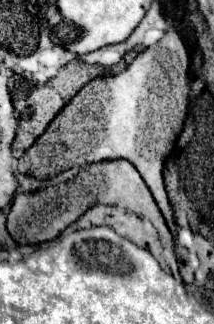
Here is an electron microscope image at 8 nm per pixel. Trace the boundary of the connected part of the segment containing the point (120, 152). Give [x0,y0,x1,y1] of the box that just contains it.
[18,30,190,228]

